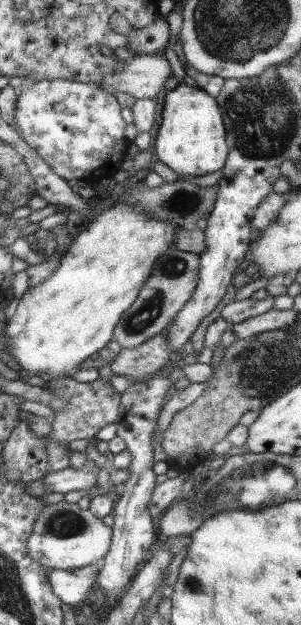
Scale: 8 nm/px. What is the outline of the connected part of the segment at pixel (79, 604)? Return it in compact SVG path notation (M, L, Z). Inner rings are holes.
M102 561L80 567L76 570L63 571L52 569L47 571L47 581L50 591L60 599L61 603L73 608L83 609L93 583L96 583L97 572Z

